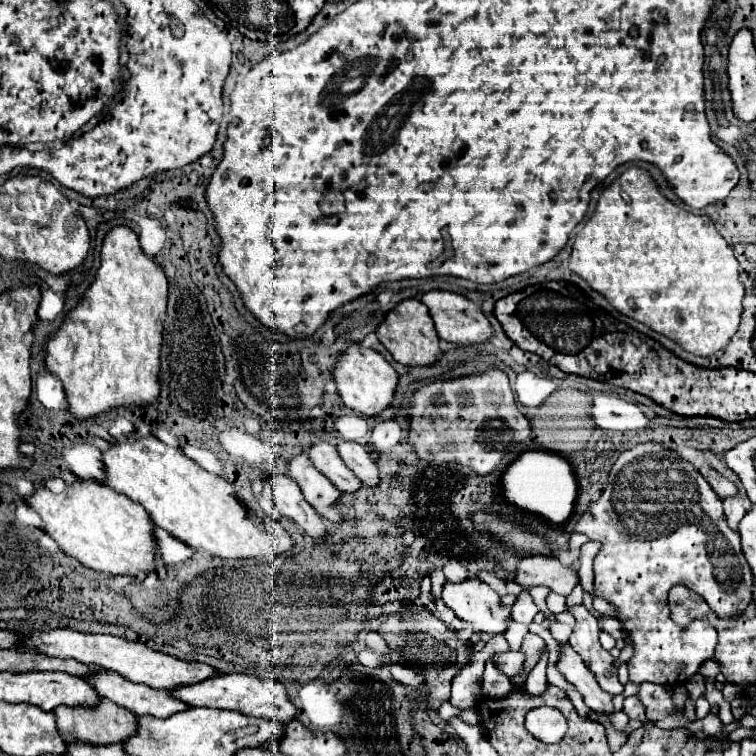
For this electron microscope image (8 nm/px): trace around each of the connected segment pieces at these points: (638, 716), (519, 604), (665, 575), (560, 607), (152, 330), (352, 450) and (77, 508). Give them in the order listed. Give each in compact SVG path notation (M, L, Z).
M630 696L630 698L624 700L624 712L626 712L630 718L634 718L634 720L640 720L640 722L646 720L646 708L644 708L644 704L638 700L638 696Z
M522 590L518 596L516 596L516 602L512 606L512 616L516 622L522 622L522 624L530 624L536 616L538 608L536 604L532 602L532 596L528 590Z
M636 448L624 452L612 466L600 498L578 516L574 532L586 534L590 540L598 540L602 544L594 558L594 594L616 608L622 628L634 642L634 656L626 662L630 682L634 684L654 682L666 688L676 688L678 684L688 682L700 666L714 656L718 642L714 626L695 620L690 626L680 628L670 620L668 590L672 586L682 584L700 594L722 620L736 620L752 602L754 576L742 556L740 536L726 524L722 500L714 494L702 474L680 456L646 454L644 458Z
M550 592L550 594L548 594L546 604L548 604L548 610L554 612L554 614L566 610L566 598L564 598L564 596L558 596L556 592Z
M114 226L102 242L100 268L94 282L44 344L46 368L62 380L70 410L78 420L92 418L118 406L146 406L158 398L158 364L162 322L166 314L166 292L168 282L162 266L142 252L138 236L128 226Z
M334 432L334 446L338 448L338 454L342 456L344 464L368 486L376 486L380 482L378 478L378 468L374 464L374 460L370 458L370 454L364 450L364 446L356 444L356 442L348 442L342 436L338 436Z
M78 478L74 484L66 484L60 494L54 494L48 486L34 488L26 500L42 518L46 532L60 550L86 568L104 574L128 574L152 572L154 566L154 538L152 520L148 512L128 496L114 492L104 482Z

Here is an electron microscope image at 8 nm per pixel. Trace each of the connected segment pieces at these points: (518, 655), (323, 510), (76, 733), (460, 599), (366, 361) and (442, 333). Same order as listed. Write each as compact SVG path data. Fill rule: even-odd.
M508 650L508 652L504 652L504 654L494 654L494 660L496 660L496 664L500 666L500 670L506 674L506 676L516 676L518 674L518 670L522 668L522 664L524 664L524 654L522 652L512 652L512 650Z
M304 452L290 458L288 472L290 472L290 478L298 482L304 498L312 504L312 508L318 514L322 514L330 522L338 522L344 518L342 512L332 508L332 504L340 496L338 488L334 488L334 484L330 484L330 480L312 466L310 458Z
M102 698L102 704L98 704L98 708L66 708L66 706L62 706L62 708L56 708L54 714L56 714L58 732L62 734L64 740L114 744L114 742L122 742L124 738L128 738L136 732L136 716L106 698Z
M478 578L444 582L442 600L456 612L458 618L472 622L474 632L482 630L488 634L498 634L506 630L510 608L502 608L498 592Z
M350 342L348 348L338 354L334 370L332 370L332 378L336 382L342 402L348 408L358 410L360 414L366 414L366 416L380 414L390 404L398 384L398 374L386 362L386 358L372 348L364 348L360 342Z
M430 290L420 300L428 306L438 336L446 342L474 344L492 336L492 326L482 310L462 294Z

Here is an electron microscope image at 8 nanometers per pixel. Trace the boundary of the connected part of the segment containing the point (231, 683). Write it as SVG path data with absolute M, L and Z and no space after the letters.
M218 674L218 676L212 676L210 680L202 680L202 684L188 684L186 688L174 688L174 692L170 694L190 706L236 710L246 716L270 718L278 722L286 722L296 716L296 708L288 700L288 694L280 682L258 680L256 676L248 676L248 674Z

